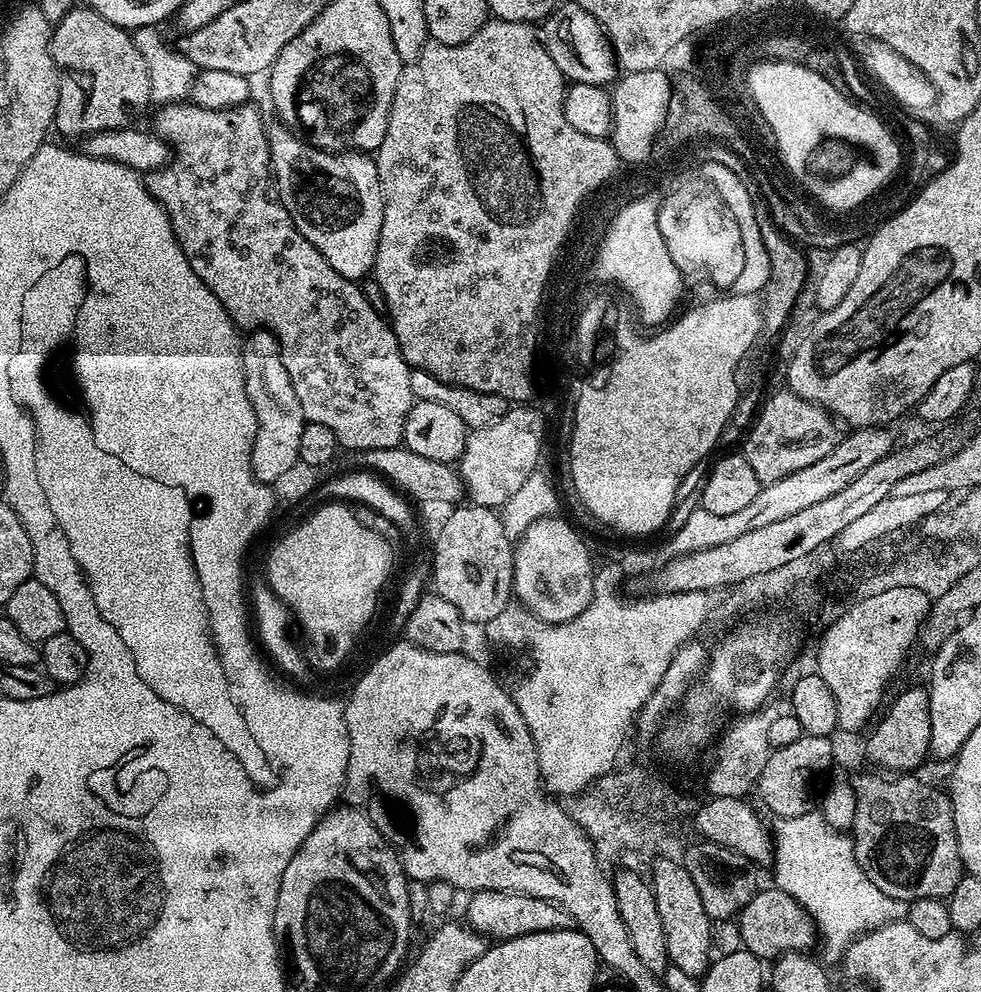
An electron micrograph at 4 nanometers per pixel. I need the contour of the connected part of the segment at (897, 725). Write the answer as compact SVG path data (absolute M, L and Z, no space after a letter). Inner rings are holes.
M927 687L908 688L905 692L900 692L887 705L886 711L875 721L876 729L863 741L866 746L866 757L869 761L873 760L875 767L880 770L895 770L900 774L912 774L917 771L916 767L923 762L924 759L929 759L930 753L930 702L928 701Z

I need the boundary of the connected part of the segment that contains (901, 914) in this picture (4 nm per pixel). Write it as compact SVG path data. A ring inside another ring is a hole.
M809 810L794 818L777 819L770 867L775 887L797 900L808 915L824 949L818 953L825 965L839 965L844 951L857 936L887 924L899 924L908 915L908 901L882 894L858 866L851 835L835 829L819 811Z

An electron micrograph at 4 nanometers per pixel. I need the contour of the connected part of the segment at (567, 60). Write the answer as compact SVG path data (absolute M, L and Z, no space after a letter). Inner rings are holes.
M574 2L561 3L555 12L539 25L540 40L544 48L554 58L554 66L562 70L565 81L578 84L599 84L608 86L617 79L618 65L616 53L604 27L582 6Z

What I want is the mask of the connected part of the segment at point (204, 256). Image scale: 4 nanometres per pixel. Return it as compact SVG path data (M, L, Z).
M191 102L165 104L156 116L155 135L168 145L171 152L170 163L159 169L147 173L146 183L148 193L162 205L172 223L174 234L182 246L182 254L186 254L186 262L190 262L190 270L202 278L202 282L222 302L226 314L232 323L240 330L267 330L272 332L280 343L282 362L286 366L286 374L290 374L290 382L294 386L294 394L298 394L298 402L302 406L305 421L318 426L330 426L334 438L338 438L340 448L353 448L357 454L383 448L399 448L404 443L404 427L406 418L413 406L412 391L410 390L410 374L406 358L398 346L398 338L392 332L391 323L382 315L381 309L371 304L364 297L361 285L355 280L348 280L304 237L294 226L290 214L284 205L277 202L270 195L270 165L272 155L268 149L268 134L266 124L260 121L260 112L252 102L240 104L236 107L222 109L206 109Z

